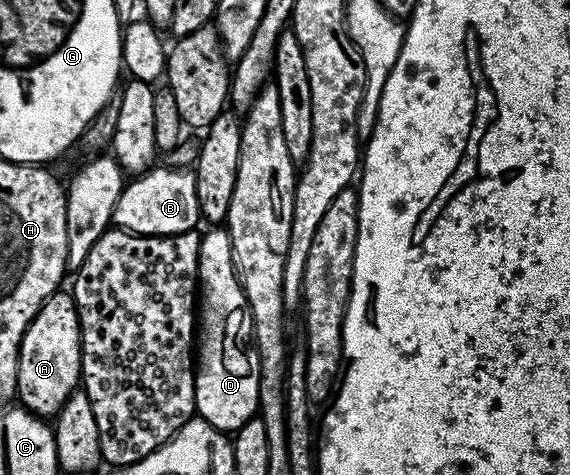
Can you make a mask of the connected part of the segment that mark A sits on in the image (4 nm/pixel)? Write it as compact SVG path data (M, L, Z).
M68 291L51 293L42 303L38 315L30 323L20 344L20 366L16 376L16 393L23 408L44 419L55 418L71 393L77 392L80 375L80 320L76 314L76 301Z

